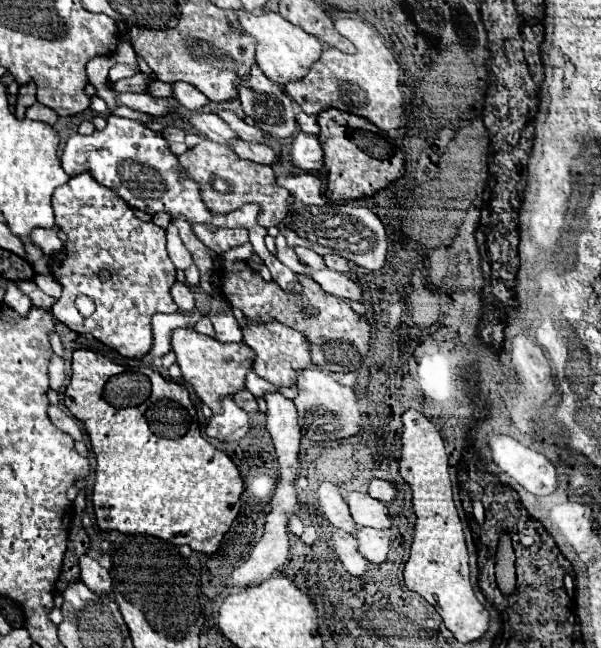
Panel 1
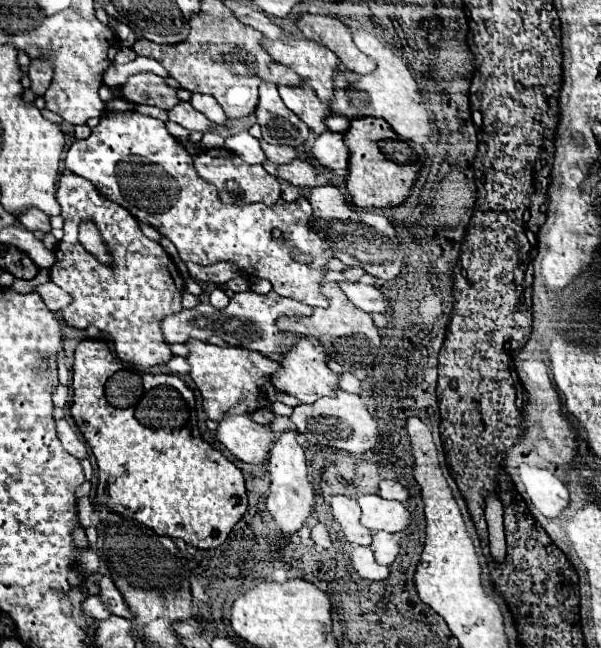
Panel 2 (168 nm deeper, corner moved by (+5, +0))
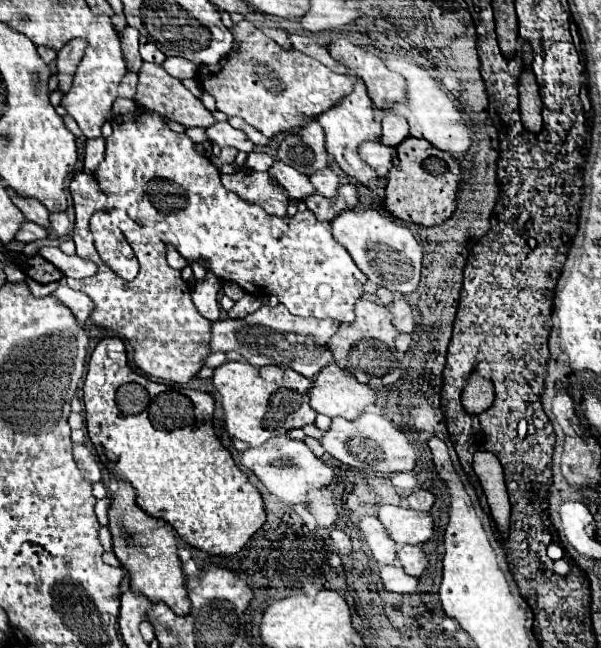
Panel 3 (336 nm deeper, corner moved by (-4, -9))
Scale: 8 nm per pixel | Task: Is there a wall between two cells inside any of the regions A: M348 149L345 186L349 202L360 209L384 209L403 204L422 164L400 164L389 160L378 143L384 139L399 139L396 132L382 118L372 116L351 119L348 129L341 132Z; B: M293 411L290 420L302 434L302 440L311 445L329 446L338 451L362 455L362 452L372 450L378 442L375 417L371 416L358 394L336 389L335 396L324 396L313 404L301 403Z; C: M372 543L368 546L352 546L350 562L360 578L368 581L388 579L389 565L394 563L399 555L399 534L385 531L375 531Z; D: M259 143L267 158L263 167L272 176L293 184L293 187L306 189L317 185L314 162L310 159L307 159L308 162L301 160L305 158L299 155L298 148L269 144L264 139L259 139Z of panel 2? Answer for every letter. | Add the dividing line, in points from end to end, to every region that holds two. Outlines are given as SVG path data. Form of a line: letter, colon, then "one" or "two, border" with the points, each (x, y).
A: one
B: one
C: two, border (370, 547), (375, 560), (388, 566)
D: two, border (298, 156), (283, 163), (275, 163), (267, 159)

